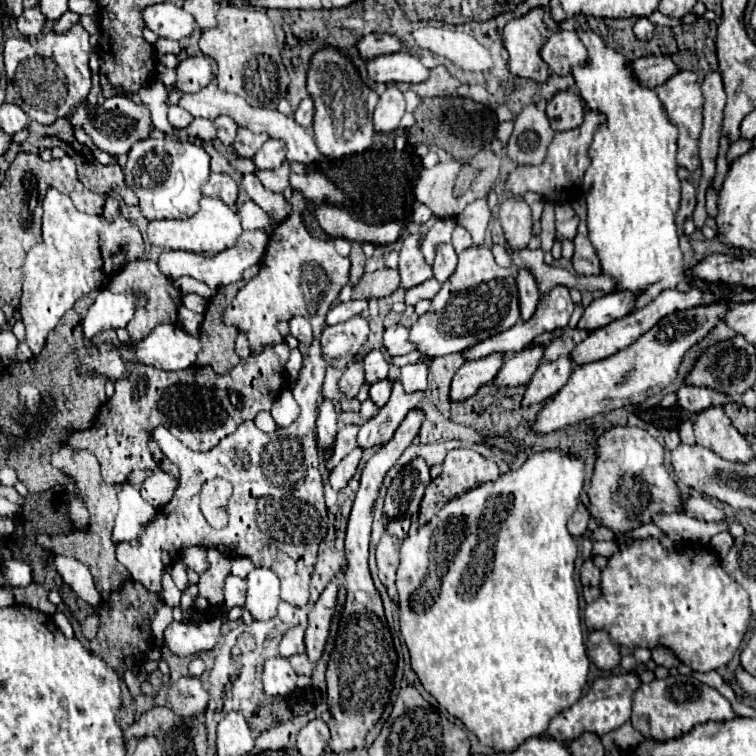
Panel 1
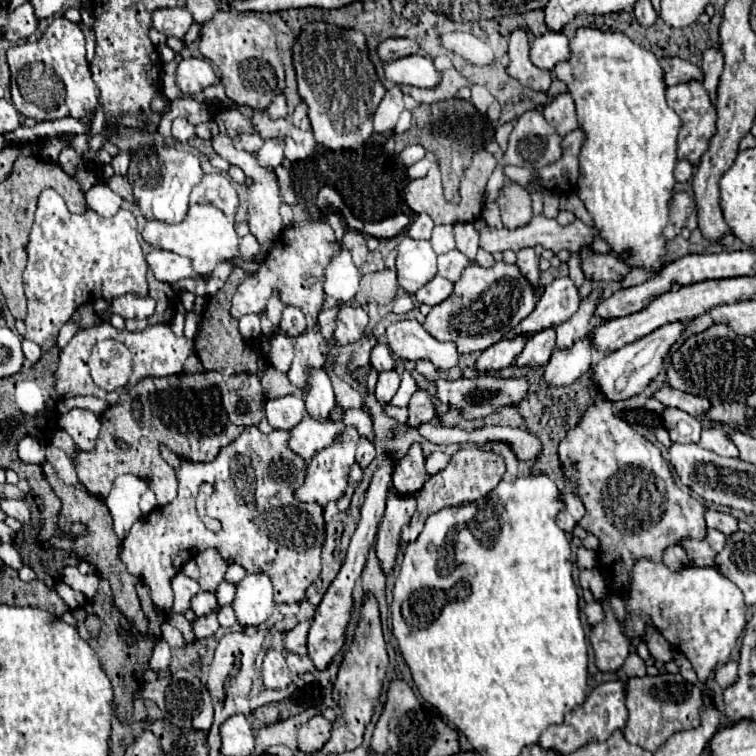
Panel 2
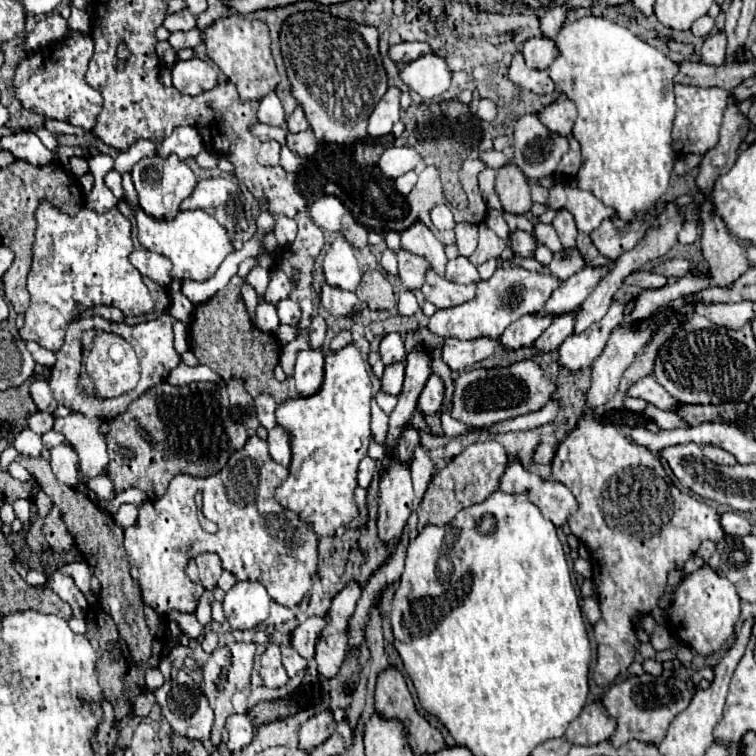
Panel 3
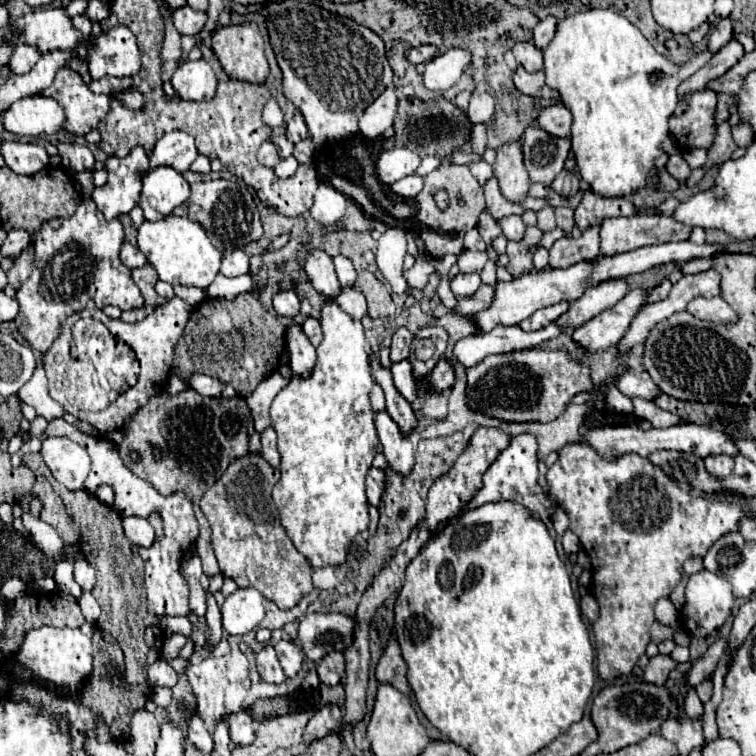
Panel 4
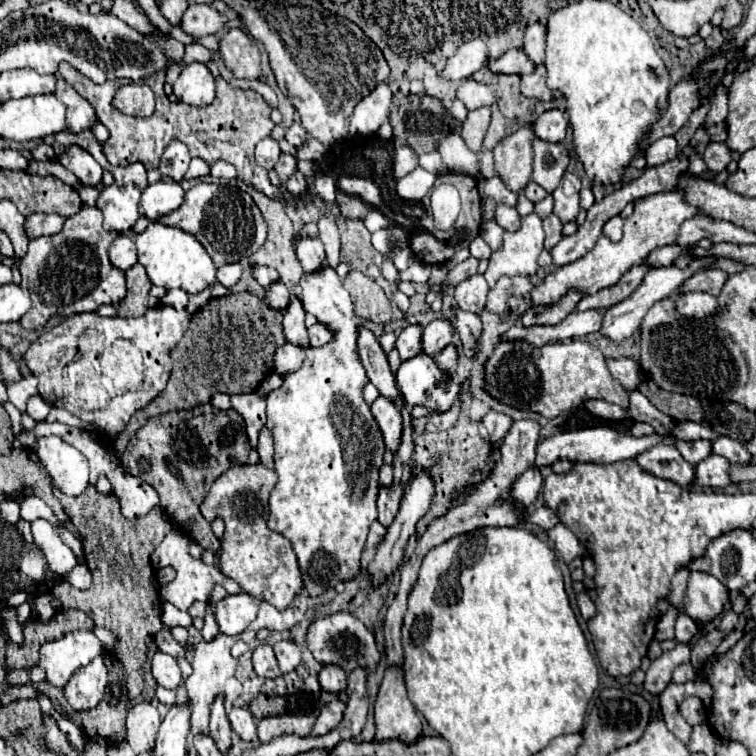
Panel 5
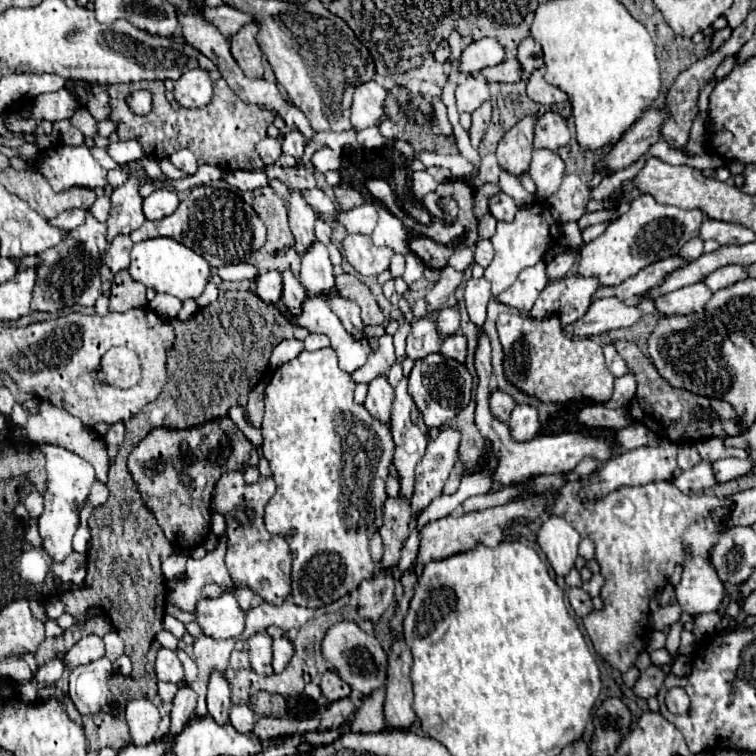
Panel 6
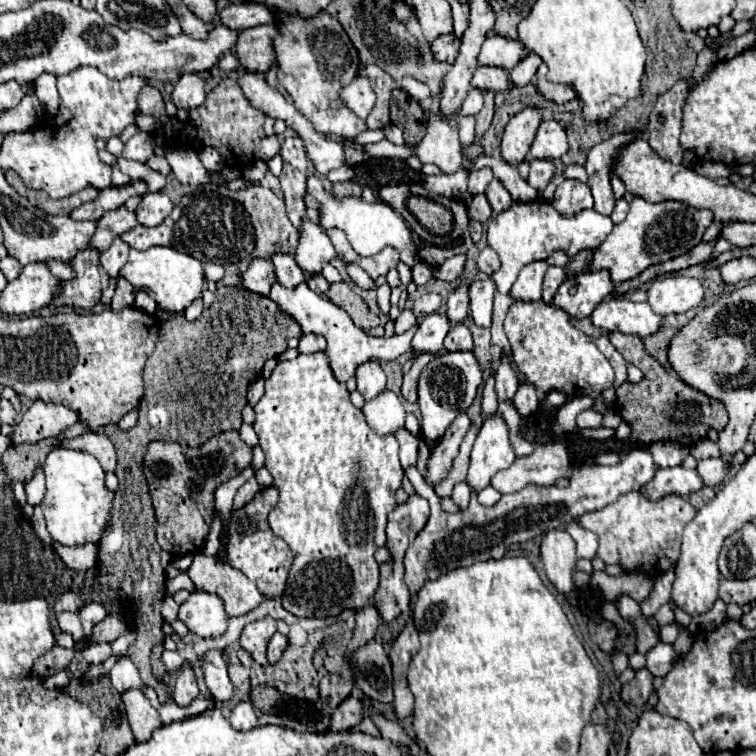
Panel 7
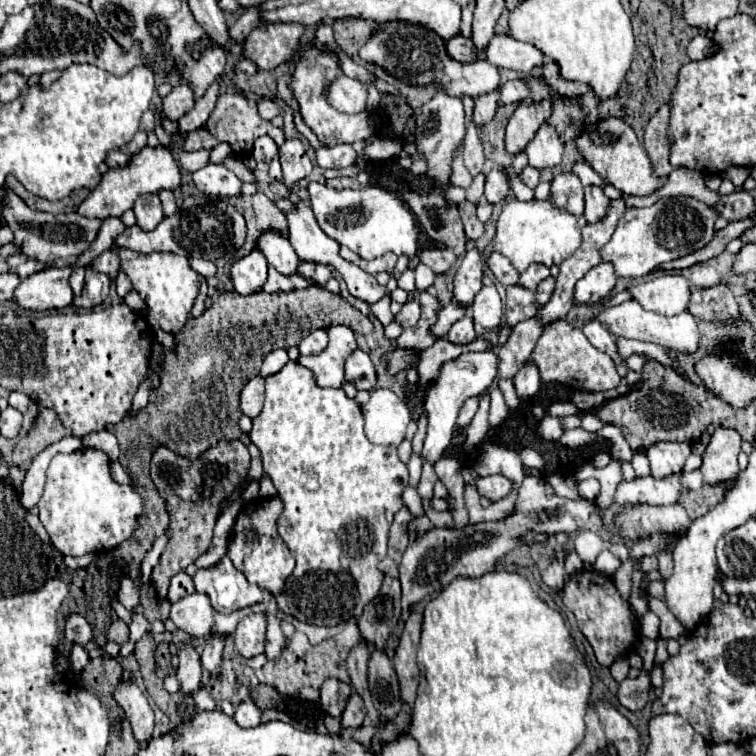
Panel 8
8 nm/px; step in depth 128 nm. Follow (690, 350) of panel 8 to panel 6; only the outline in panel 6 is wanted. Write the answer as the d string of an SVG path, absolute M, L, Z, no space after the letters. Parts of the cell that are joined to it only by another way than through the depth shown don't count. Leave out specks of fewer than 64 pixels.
M600 298L594 300L590 312L572 324L572 332L576 336L594 336L618 328L630 328L642 318L638 306L628 306L618 298Z

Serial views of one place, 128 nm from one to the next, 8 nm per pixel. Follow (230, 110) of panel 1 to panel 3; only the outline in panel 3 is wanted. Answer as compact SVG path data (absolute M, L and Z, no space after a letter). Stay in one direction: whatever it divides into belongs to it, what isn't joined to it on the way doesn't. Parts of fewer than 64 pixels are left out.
M312 130L298 132L298 134L288 134L286 146L288 146L290 150L294 150L296 154L300 154L300 156L306 158L308 154L314 154L314 152L316 152L316 138L314 138Z

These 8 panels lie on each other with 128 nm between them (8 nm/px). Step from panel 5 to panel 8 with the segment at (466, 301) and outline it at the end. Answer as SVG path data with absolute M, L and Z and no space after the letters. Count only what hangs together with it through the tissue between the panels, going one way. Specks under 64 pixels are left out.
M482 286L470 306L470 312L476 326L498 328L502 322L502 302L496 286Z

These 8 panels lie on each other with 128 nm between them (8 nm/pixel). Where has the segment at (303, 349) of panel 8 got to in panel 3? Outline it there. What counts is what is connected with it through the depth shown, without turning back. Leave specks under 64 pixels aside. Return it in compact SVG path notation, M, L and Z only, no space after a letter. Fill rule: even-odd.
M314 316L312 324L308 328L308 342L310 342L310 346L312 348L320 348L322 342L324 342L324 336L326 336L326 322L324 322L324 318ZM278 326L276 338L280 340L280 344L288 344L288 342L292 342L296 338L296 332L298 332L296 326Z

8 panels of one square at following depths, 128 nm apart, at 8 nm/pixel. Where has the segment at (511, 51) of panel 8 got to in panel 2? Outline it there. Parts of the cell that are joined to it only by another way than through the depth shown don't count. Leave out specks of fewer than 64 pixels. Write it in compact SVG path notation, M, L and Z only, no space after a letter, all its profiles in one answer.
M424 54L406 56L384 64L386 78L396 84L410 84L416 88L438 88L442 74L434 68L434 62Z

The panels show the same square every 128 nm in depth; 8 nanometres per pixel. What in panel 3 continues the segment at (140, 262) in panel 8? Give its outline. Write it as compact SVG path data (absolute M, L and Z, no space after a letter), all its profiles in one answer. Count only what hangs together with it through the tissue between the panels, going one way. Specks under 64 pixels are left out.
M138 210L136 220L140 222L140 244L146 250L158 252L172 262L172 270L170 270L172 280L204 282L214 276L222 260L234 250L226 230L202 210L178 212L174 220L158 220Z

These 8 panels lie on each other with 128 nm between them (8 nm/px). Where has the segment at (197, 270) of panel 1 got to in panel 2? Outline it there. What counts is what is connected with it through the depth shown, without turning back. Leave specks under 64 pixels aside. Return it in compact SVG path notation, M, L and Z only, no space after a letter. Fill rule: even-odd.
M248 234L240 240L240 252L242 252L242 260L252 260L254 254L260 252L260 242L254 240L252 234ZM152 250L150 254L146 254L146 264L154 272L154 278L160 282L174 284L180 278L198 278L198 274L190 268L190 260L174 252Z

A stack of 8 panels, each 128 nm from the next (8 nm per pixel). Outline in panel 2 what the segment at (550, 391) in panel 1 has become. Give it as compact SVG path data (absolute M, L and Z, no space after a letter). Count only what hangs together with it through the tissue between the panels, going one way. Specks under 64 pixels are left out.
M590 332L588 336L580 338L574 346L554 350L552 358L546 364L544 378L550 386L568 386L590 370L592 358L594 358L594 342Z

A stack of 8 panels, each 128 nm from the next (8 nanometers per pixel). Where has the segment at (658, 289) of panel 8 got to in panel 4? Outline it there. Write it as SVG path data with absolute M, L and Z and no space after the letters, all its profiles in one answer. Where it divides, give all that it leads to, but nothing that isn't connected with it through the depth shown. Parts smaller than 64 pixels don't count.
M698 296L688 302L686 312L690 312L692 316L700 320L710 320L710 322L734 322L736 320L734 310L722 300L722 296L712 296L712 298Z

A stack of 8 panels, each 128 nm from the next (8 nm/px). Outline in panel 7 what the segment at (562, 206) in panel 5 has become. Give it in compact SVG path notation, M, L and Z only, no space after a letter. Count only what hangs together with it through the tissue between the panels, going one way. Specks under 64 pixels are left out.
M562 180L552 200L552 206L566 216L572 216L584 208L592 208L592 204L590 188L578 180Z

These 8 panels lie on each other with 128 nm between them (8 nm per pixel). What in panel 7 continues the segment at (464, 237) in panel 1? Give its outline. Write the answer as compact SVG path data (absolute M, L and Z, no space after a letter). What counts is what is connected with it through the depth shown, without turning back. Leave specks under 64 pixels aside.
M486 246L486 248L480 252L480 256L478 256L478 268L480 268L482 272L486 272L488 276L500 268L500 258L498 258L498 254L496 254L490 246Z

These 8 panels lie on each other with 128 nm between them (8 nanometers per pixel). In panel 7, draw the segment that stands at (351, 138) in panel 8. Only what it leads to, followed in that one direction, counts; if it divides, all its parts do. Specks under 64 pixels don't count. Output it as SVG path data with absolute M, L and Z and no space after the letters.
M320 12L316 18L280 14L278 30L278 40L274 40L278 80L292 96L298 112L302 112L302 116L306 116L320 134L334 132L352 138L364 132L366 120L354 116L354 112L350 112L338 96L340 88L350 84L350 80L354 80L360 70L356 48L342 26L326 12Z

